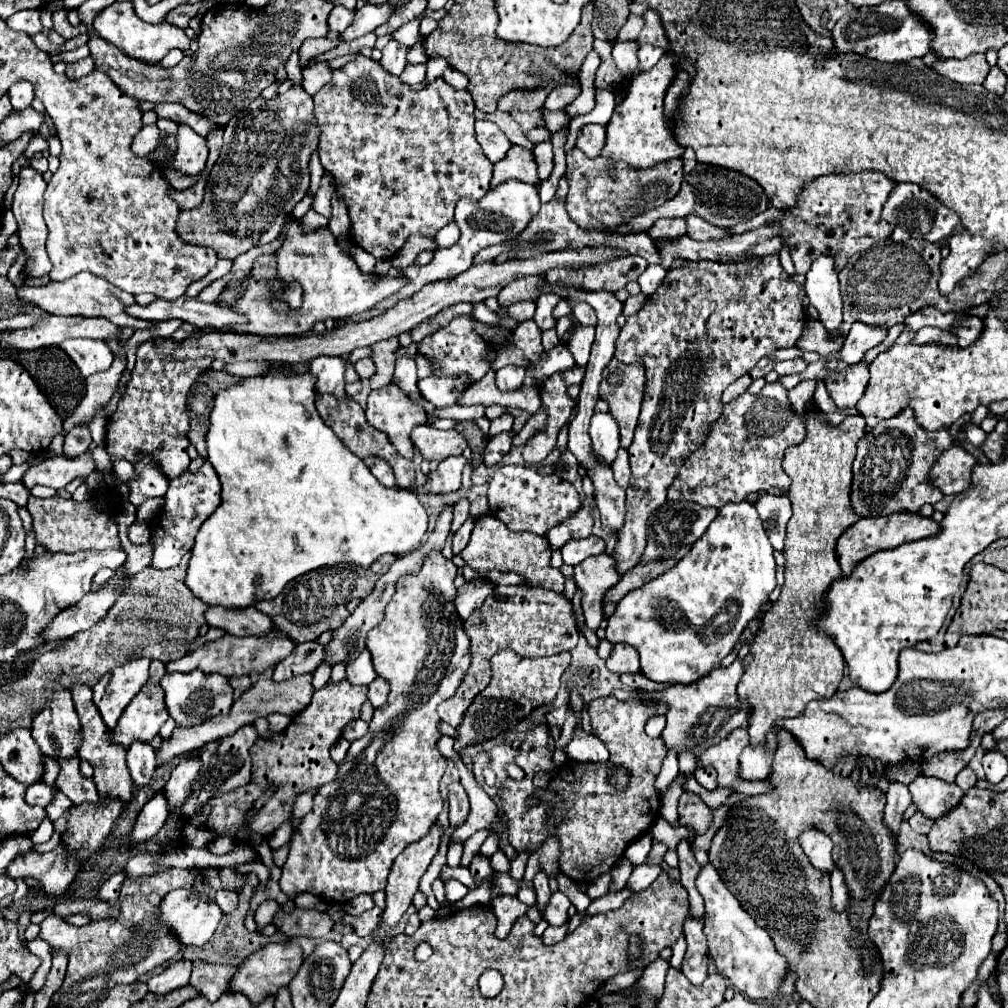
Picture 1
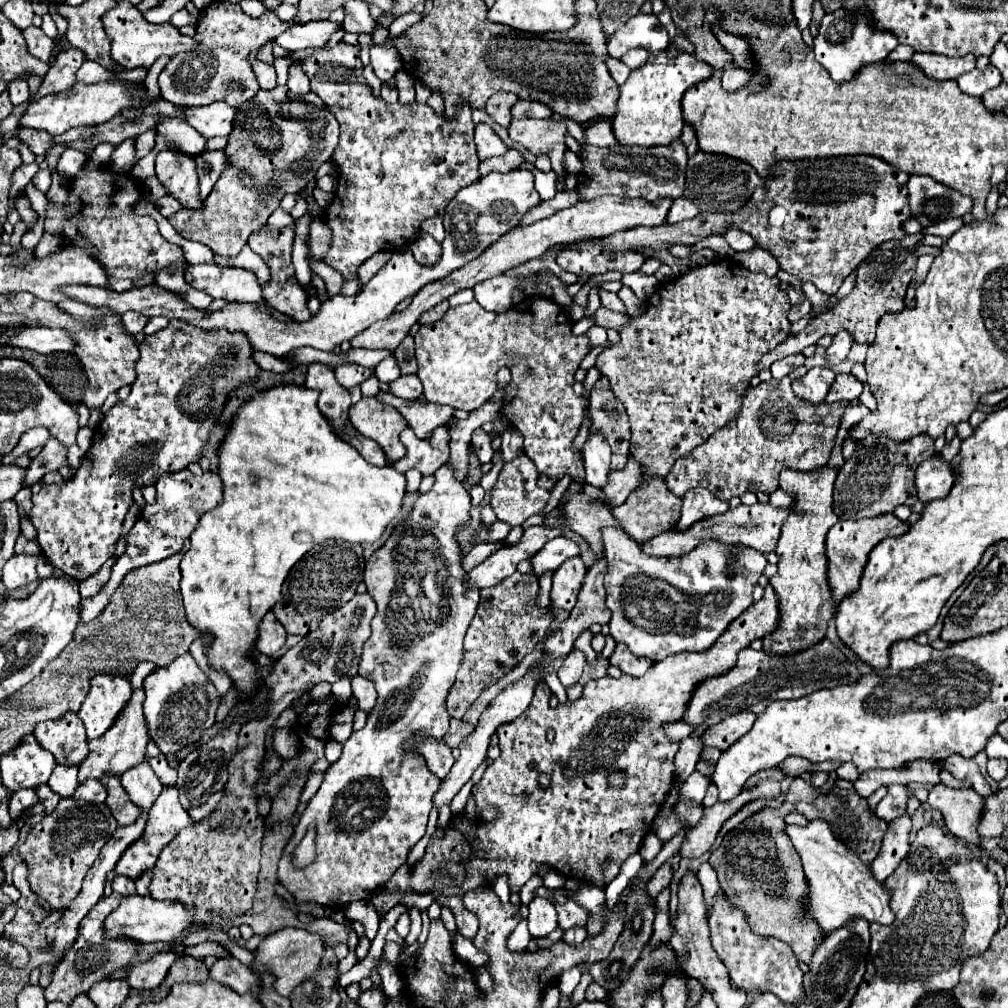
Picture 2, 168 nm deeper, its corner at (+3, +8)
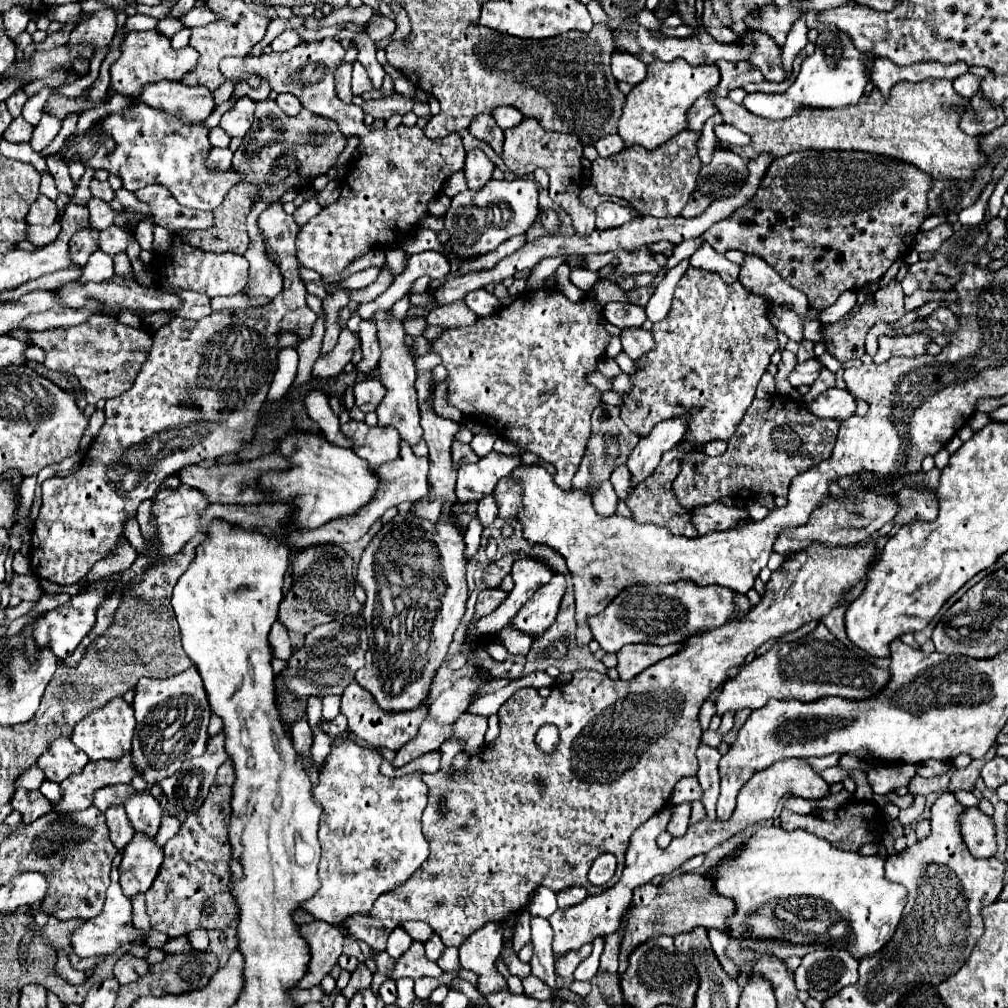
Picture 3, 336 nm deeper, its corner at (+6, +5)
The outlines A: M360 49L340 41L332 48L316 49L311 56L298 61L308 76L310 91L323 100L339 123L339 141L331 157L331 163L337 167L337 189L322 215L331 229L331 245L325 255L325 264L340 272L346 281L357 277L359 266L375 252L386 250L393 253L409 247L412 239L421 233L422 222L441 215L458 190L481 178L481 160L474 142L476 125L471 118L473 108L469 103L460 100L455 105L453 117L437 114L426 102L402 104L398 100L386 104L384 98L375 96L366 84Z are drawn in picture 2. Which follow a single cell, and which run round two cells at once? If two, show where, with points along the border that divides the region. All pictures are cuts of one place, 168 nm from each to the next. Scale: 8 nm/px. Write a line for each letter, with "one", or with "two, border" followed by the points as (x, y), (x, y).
A: one

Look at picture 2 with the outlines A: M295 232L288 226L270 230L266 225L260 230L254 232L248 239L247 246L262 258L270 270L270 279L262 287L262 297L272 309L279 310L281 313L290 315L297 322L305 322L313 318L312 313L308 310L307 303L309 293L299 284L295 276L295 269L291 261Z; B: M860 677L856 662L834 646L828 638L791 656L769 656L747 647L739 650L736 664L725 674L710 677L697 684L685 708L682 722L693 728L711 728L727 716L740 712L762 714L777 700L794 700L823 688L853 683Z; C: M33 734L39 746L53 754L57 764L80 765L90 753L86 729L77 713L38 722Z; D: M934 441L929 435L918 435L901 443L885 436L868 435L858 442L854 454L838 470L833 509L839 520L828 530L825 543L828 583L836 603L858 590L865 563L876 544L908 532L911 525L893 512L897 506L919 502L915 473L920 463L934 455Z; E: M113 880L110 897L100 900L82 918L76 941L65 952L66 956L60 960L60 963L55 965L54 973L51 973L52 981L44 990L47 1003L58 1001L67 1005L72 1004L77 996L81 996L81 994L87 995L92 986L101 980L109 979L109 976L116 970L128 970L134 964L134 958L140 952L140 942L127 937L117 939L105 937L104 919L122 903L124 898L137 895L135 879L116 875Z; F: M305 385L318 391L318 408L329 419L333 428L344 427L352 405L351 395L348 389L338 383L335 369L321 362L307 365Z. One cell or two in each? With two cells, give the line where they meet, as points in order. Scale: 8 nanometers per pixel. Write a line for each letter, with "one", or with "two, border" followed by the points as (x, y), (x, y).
A: one
B: one
C: one
D: two, border (892, 513), (879, 513), (875, 516), (857, 519), (839, 519)
E: one
F: one

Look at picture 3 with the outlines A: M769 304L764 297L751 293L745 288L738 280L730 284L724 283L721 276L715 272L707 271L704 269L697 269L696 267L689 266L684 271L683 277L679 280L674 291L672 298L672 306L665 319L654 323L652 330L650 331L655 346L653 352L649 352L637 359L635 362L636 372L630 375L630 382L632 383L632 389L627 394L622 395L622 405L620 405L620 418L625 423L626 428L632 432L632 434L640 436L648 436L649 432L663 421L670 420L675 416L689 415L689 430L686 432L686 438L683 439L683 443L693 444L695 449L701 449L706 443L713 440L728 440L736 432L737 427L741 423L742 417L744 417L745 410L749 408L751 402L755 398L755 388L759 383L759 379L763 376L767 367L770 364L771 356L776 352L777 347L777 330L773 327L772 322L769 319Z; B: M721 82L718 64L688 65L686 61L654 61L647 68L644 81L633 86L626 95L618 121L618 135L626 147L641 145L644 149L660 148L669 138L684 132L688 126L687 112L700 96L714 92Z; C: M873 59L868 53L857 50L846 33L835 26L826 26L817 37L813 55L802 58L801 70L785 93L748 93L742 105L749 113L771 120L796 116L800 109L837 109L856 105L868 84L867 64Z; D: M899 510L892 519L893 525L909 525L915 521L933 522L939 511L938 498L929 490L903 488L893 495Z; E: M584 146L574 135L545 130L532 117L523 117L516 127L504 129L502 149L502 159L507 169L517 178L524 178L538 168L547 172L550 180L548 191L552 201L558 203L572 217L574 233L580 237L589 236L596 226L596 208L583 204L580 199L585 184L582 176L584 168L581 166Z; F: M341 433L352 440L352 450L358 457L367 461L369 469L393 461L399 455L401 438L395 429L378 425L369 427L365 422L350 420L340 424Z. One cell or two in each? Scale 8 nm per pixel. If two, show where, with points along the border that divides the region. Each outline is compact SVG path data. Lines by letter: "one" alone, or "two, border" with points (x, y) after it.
A: one
B: one
C: one
D: one
E: one
F: one

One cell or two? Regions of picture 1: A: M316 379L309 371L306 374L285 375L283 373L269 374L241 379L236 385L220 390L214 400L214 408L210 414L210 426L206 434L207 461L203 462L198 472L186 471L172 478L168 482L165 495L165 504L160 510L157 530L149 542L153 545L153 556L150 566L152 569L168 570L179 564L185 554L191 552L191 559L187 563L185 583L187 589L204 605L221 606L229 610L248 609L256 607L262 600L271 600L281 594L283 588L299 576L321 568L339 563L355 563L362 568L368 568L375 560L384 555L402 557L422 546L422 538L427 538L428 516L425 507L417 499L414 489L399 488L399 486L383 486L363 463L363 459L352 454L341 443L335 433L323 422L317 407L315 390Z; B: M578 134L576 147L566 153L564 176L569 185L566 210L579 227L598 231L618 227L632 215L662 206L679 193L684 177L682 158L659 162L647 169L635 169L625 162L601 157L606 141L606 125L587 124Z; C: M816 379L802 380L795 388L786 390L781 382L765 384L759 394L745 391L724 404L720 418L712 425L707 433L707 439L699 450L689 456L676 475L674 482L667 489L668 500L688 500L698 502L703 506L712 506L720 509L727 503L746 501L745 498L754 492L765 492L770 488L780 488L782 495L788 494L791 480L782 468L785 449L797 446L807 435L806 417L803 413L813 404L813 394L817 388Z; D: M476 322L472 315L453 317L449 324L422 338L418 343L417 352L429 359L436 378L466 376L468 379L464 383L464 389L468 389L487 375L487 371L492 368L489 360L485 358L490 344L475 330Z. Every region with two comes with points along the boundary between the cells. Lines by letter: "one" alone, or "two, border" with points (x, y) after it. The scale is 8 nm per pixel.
A: two, border (208, 460), (220, 483), (220, 503), (198, 528), (190, 551)
B: two, border (576, 147), (588, 157), (592, 158), (600, 155)
C: two, border (788, 391), (787, 396), (792, 409), (798, 414), (802, 414)
D: one

